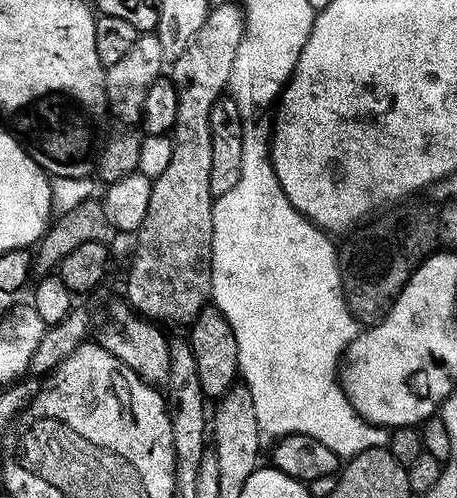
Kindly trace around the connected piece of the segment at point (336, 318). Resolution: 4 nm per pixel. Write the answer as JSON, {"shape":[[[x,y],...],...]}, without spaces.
{"shape":[[[254,124],[245,129],[244,159],[240,165],[240,182],[228,190],[228,194],[217,197],[212,210],[212,286],[210,294],[213,307],[218,308],[232,326],[236,334],[236,346],[238,347],[238,370],[241,379],[252,394],[252,406],[256,410],[256,422],[258,431],[263,437],[277,438],[279,436],[291,436],[292,434],[304,434],[308,438],[316,438],[316,442],[324,442],[328,450],[332,450],[340,458],[351,458],[362,451],[376,447],[385,449],[390,442],[391,429],[382,427],[381,424],[369,424],[365,418],[351,406],[350,399],[342,391],[340,383],[340,361],[343,359],[346,347],[358,337],[360,325],[346,305],[346,294],[342,291],[342,270],[340,267],[339,249],[334,249],[334,244],[329,235],[323,232],[317,224],[312,223],[307,216],[300,215],[288,202],[284,190],[274,173],[274,166],[270,161],[271,137],[266,136],[266,128],[262,124]]]}

